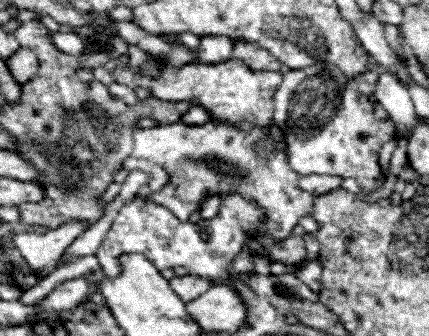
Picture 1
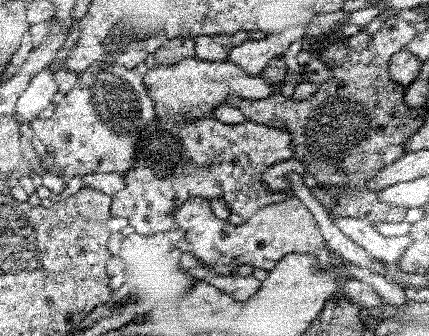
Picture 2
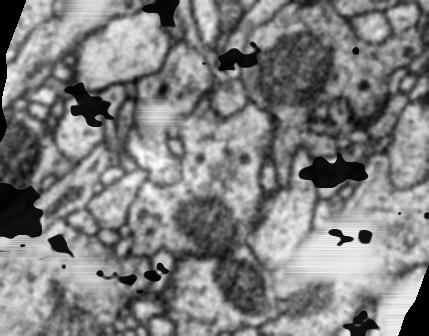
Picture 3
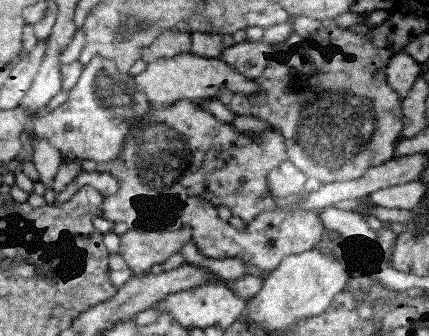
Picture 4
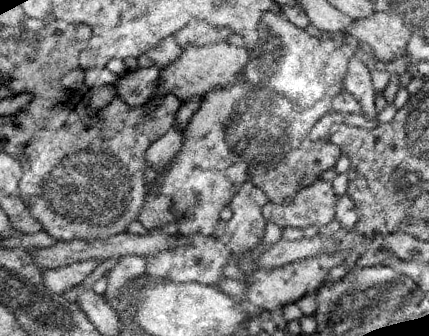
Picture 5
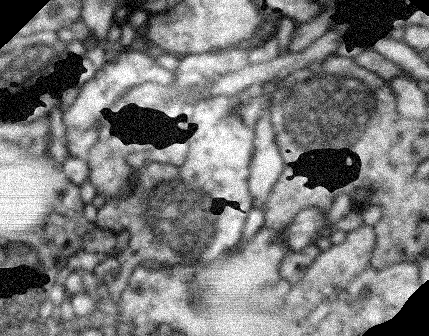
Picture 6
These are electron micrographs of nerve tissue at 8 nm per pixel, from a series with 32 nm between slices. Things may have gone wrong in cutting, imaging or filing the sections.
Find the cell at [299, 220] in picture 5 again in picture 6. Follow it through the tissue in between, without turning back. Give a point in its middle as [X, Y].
[110, 170]

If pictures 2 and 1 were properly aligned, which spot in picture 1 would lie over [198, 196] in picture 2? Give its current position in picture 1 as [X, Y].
[230, 196]

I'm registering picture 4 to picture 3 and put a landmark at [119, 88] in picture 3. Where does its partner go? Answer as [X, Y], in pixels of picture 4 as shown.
[256, 285]

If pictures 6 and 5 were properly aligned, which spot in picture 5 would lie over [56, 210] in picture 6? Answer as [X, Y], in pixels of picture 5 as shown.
[376, 174]

